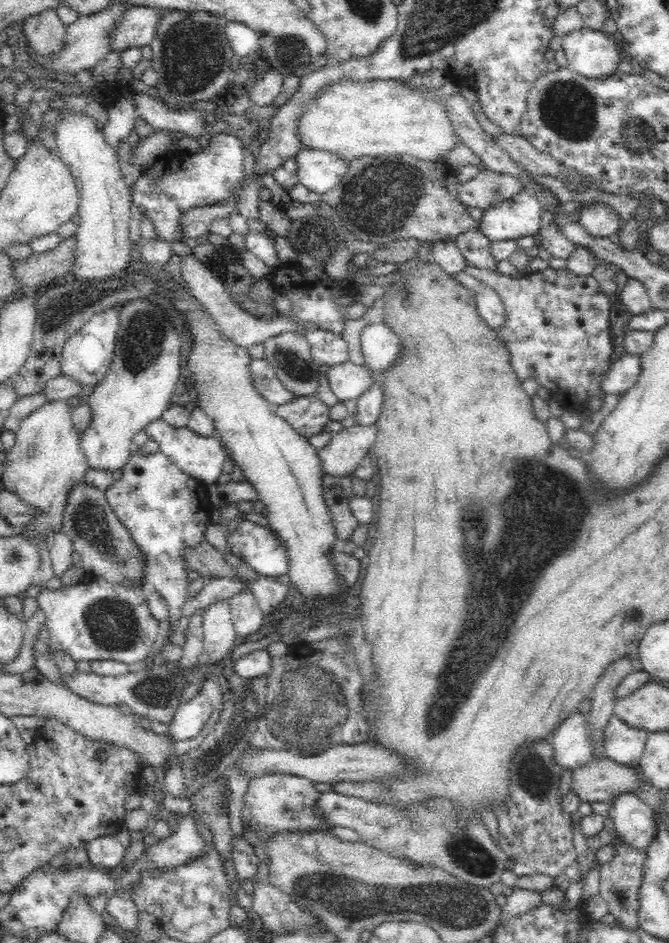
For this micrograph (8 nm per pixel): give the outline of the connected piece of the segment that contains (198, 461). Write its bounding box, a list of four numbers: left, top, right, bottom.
[142,417,225,486]

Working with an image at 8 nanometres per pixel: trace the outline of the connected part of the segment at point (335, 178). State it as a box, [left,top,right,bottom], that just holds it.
[296,147,348,195]

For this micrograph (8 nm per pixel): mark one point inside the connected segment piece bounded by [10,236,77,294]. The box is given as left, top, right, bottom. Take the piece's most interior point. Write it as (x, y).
(36, 271)

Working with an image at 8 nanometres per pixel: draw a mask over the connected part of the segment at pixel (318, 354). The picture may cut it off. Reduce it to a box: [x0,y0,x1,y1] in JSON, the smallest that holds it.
[300,329,349,368]

